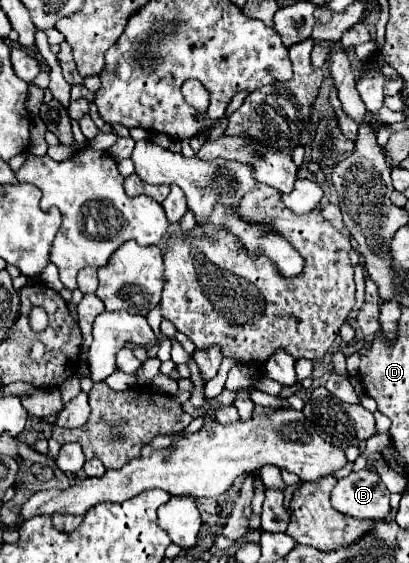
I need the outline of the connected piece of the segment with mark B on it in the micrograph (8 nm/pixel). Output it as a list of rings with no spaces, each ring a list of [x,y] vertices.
[[[368,469],[354,471],[332,489],[332,507],[356,519],[384,519],[390,511],[390,493],[380,475]]]

